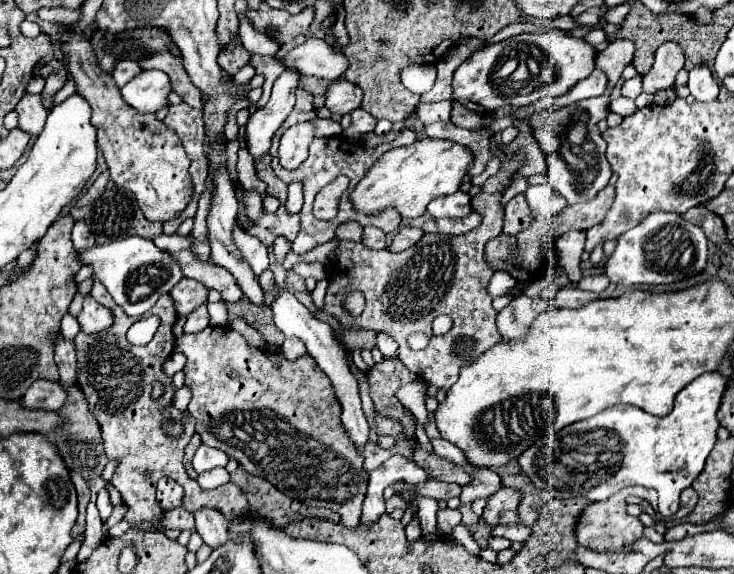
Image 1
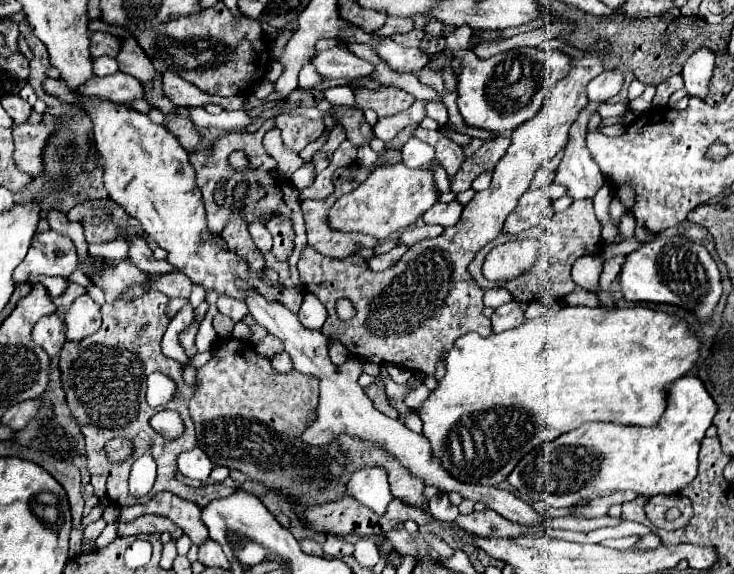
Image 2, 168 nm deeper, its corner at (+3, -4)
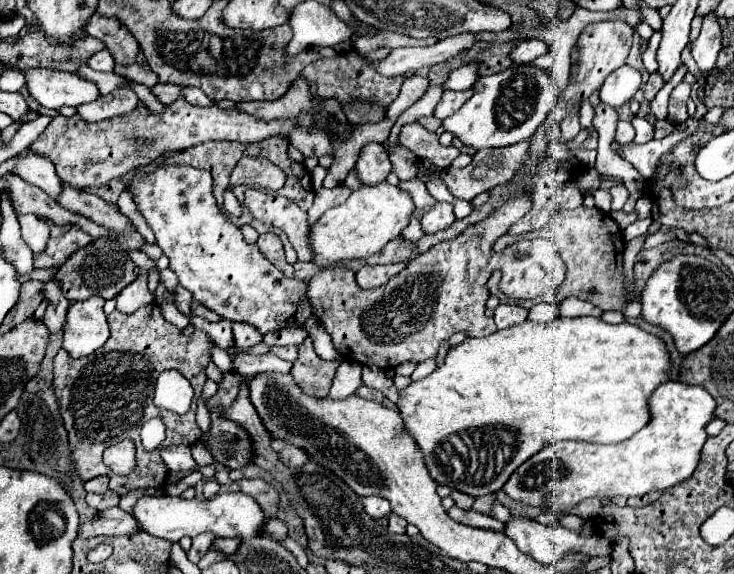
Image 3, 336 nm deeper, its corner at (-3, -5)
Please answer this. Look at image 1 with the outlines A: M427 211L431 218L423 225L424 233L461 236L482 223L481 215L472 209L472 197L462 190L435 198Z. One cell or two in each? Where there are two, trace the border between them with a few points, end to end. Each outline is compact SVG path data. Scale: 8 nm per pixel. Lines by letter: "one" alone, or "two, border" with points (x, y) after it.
A: two, border (472, 210), (467, 215), (458, 218), (431, 218)

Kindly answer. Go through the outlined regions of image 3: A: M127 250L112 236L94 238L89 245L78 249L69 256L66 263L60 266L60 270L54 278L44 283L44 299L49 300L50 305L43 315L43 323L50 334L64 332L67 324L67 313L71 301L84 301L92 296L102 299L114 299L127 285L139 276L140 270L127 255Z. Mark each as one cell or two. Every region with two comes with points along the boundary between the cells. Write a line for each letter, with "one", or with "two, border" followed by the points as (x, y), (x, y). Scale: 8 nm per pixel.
A: two, border (54, 278), (59, 285), (61, 293), (70, 301)

